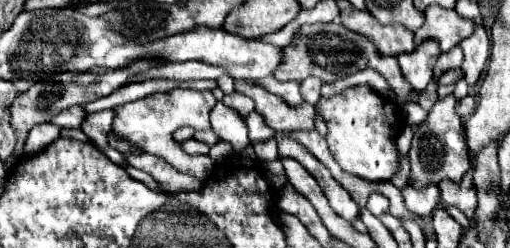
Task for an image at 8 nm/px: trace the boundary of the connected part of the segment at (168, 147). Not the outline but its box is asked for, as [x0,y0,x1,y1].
[114,89,216,181]

